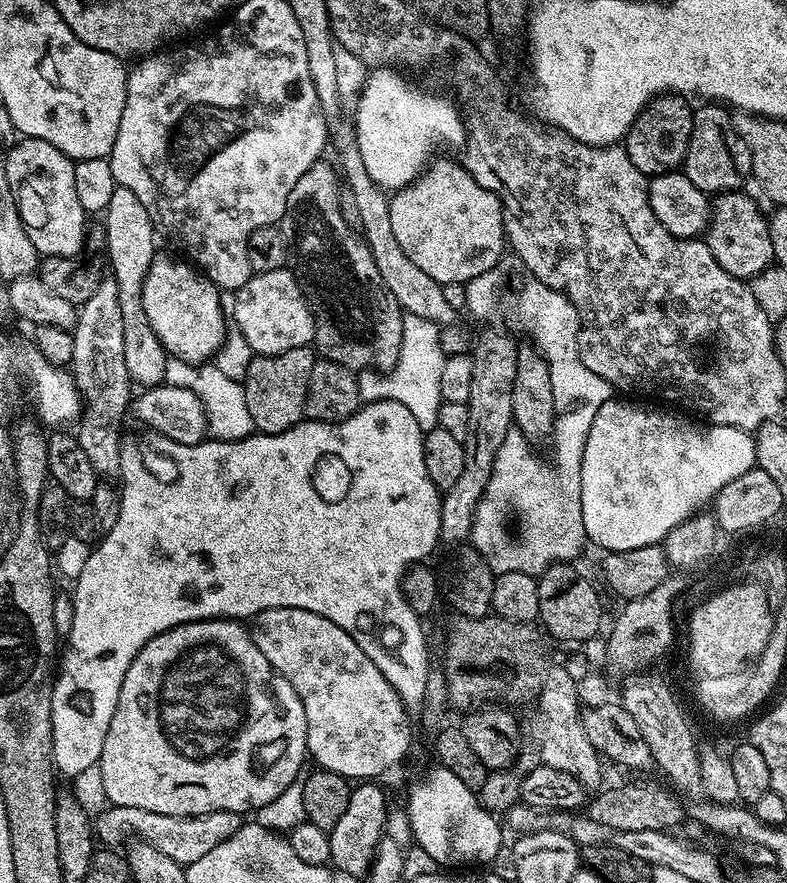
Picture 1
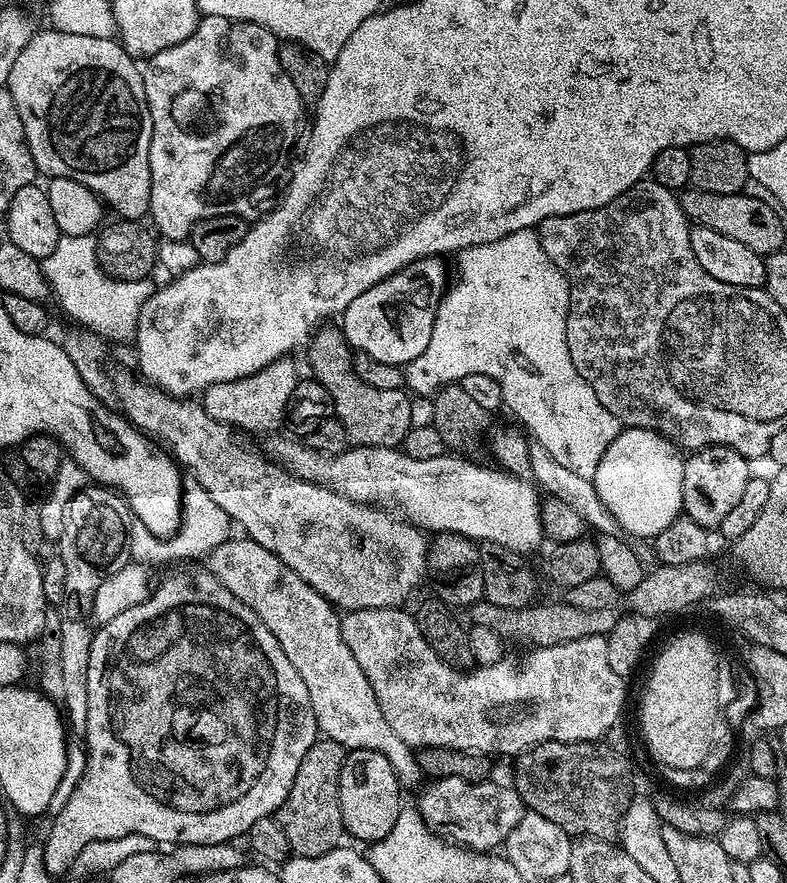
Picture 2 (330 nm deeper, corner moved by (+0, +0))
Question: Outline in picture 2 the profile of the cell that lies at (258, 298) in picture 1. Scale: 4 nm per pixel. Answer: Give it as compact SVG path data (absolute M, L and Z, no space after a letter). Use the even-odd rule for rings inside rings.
M288 358L283 363L268 364L249 376L205 388L202 393L202 407L204 413L209 419L216 421L217 425L229 424L232 428L245 428L248 432L272 434L289 415L288 399L294 394L297 383L296 364L292 358Z

